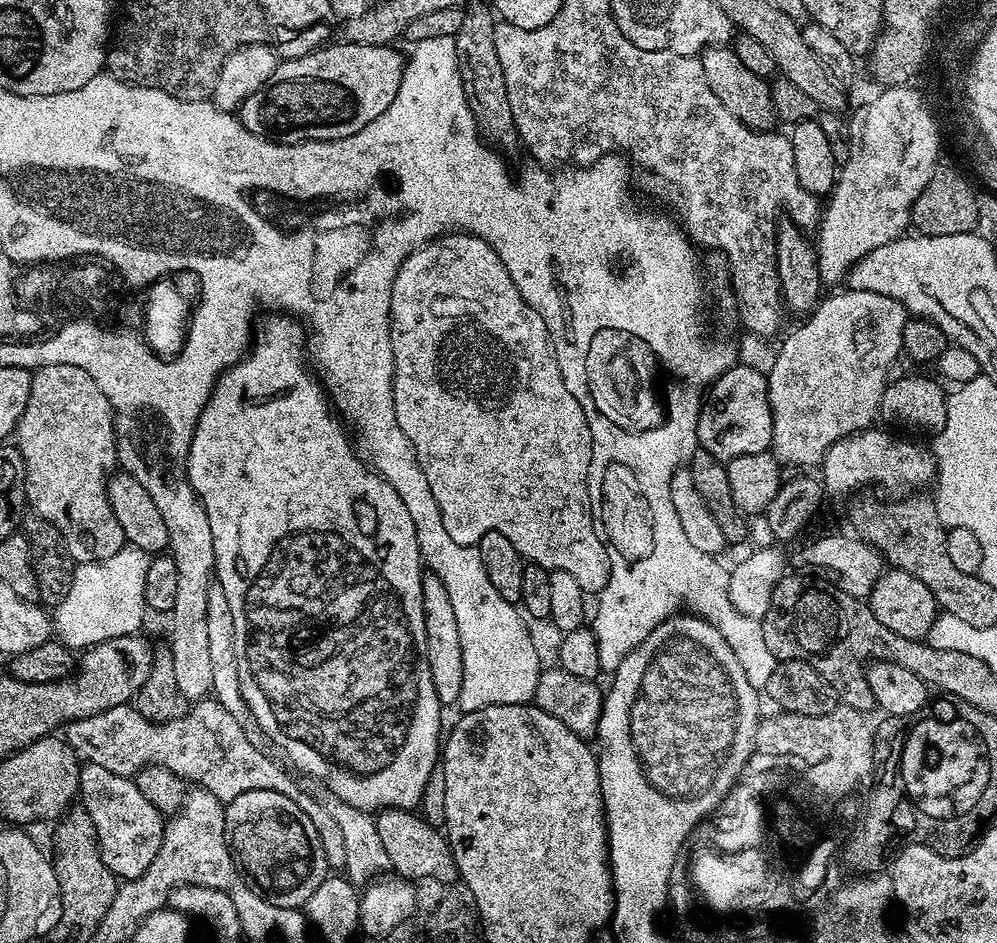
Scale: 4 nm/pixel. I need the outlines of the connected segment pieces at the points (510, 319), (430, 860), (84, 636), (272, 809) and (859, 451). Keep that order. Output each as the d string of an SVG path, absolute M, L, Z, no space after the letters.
M450 232L421 244L404 259L392 287L392 353L394 414L398 414L398 426L402 426L406 438L410 438L418 454L422 474L426 474L426 482L430 482L430 491L434 493L434 502L438 502L438 510L442 510L442 526L446 526L446 534L450 534L454 542L476 546L482 534L501 532L510 538L510 542L514 542L514 550L518 550L525 561L572 575L574 582L578 582L586 594L602 591L610 578L610 558L606 546L600 541L590 506L588 471L592 461L592 435L588 419L578 398L566 390L564 375L558 366L556 347L552 345L552 335L548 333L542 314L538 314L538 310L534 310L534 306L522 298L506 266L502 266L502 258L485 240L469 232Z
M385 808L376 816L378 835L382 837L382 846L390 857L391 871L413 882L437 880L440 886L451 885L458 873L445 833L416 814L407 808Z
M125 546L114 558L106 558L98 564L76 564L72 569L70 594L54 608L54 632L60 643L73 650L87 650L116 636L137 635L148 608L146 570L149 559L149 553L140 548Z
M250 790L246 794L238 794L238 798L227 801L224 821L228 850L242 873L243 883L266 898L266 902L283 908L303 909L310 894L314 894L314 890L318 890L318 886L322 886L324 879L329 876L326 850L322 850L322 838L318 838L314 822L310 822L310 817L302 811L302 806L298 806L298 802L290 802L286 794L278 794L274 790Z
M879 426L865 428L862 432L854 432L852 435L834 442L834 446L828 448L822 461L822 487L829 497L853 495L852 488L864 488L867 484L884 484L885 493L908 494L913 490L924 490L933 483L936 478L936 458L927 447L915 444L912 440L895 440L888 432L883 432Z

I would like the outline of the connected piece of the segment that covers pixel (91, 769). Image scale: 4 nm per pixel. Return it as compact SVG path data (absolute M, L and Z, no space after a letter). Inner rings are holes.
M88 762L80 770L79 803L90 814L98 834L102 862L121 881L138 878L154 862L158 846L162 846L165 817L138 790L131 776L114 774L102 766Z

